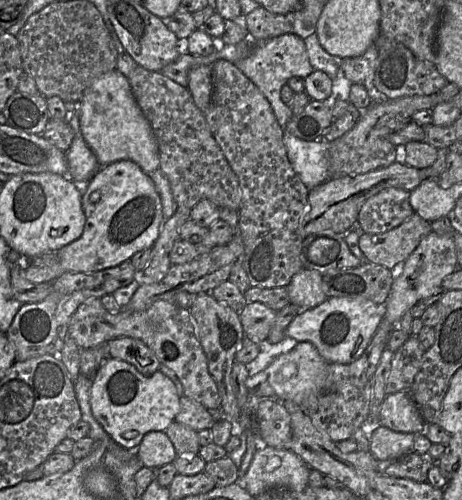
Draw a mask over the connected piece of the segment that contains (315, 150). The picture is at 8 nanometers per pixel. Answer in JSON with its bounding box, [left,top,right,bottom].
[283,132,330,190]

